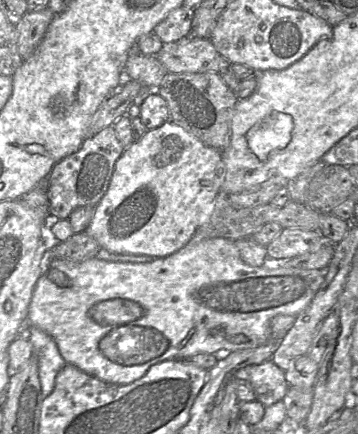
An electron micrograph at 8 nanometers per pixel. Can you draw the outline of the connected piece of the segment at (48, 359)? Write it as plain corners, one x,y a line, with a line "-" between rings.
27,325
22,329
21,336
26,336
32,344
32,354
37,359
41,394
44,399
52,392
56,376
66,362
54,339
41,329

